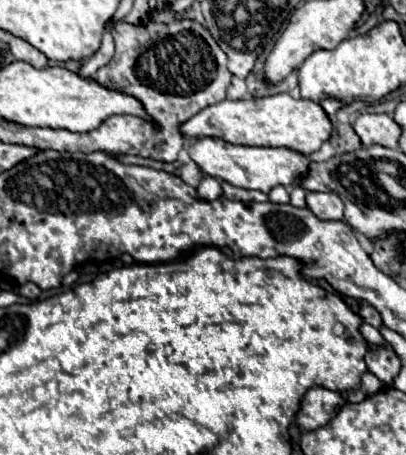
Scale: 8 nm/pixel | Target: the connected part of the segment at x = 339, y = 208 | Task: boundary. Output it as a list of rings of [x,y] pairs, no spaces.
[[[306,192],[306,206],[320,220],[344,220],[344,204],[334,192]]]

